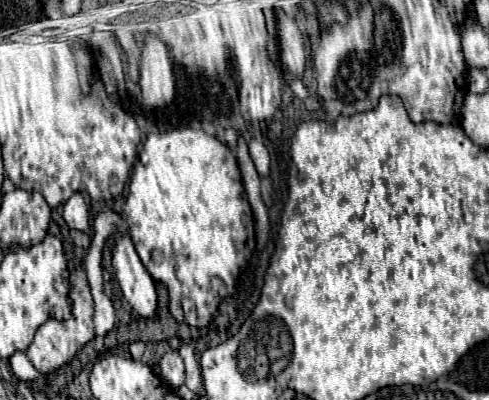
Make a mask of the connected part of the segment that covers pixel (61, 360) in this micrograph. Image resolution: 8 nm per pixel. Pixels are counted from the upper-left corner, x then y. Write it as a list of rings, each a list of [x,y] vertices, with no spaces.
[[[83,268],[71,270],[71,298],[73,298],[73,316],[65,322],[57,322],[53,318],[47,320],[35,332],[35,338],[27,348],[27,358],[37,368],[37,372],[51,372],[51,370],[57,370],[63,364],[69,364],[75,358],[75,354],[89,340],[95,338],[95,332],[93,332],[93,296],[91,296],[87,276],[85,276]]]

